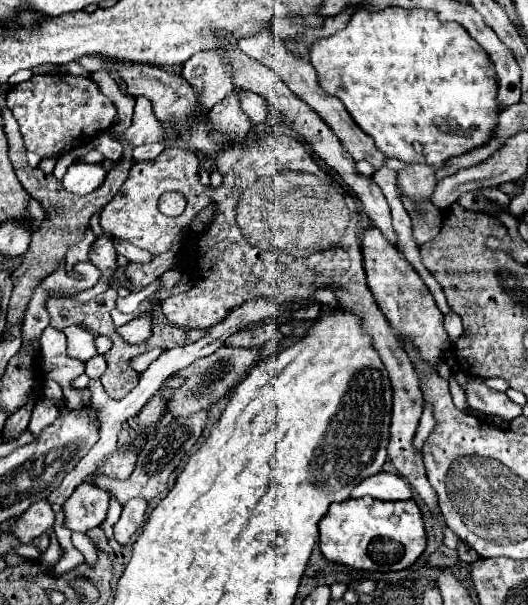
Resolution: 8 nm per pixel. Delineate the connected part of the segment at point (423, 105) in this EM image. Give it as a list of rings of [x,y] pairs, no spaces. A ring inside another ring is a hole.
[[[385,7],[385,9],[375,9],[375,11],[367,11],[367,9],[357,9],[347,27],[343,31],[337,31],[335,35],[329,35],[329,37],[321,37],[317,39],[313,45],[311,45],[311,51],[309,51],[309,61],[311,65],[315,67],[317,75],[319,75],[319,83],[323,87],[323,91],[327,91],[329,95],[335,95],[341,99],[341,103],[345,105],[345,109],[349,111],[349,115],[355,119],[355,123],[369,135],[375,139],[375,145],[377,149],[381,149],[387,157],[397,157],[405,163],[415,163],[415,161],[421,161],[421,163],[435,163],[437,167],[449,159],[449,157],[457,157],[461,153],[467,153],[471,151],[473,147],[481,147],[489,141],[489,137],[493,135],[493,129],[497,127],[497,115],[501,111],[499,103],[495,101],[495,93],[497,93],[497,81],[491,81],[493,79],[493,69],[491,69],[491,63],[483,51],[481,45],[477,45],[477,41],[471,39],[471,35],[459,25],[459,23],[443,23],[437,19],[437,13],[433,11],[425,11],[425,9],[403,9],[403,7]],[[419,141],[425,151],[421,155],[415,153],[413,149],[413,143]]]

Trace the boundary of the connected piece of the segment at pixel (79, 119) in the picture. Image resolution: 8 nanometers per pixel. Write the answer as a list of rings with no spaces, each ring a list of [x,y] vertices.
[[[67,73],[33,75],[29,81],[11,87],[7,107],[21,127],[27,151],[35,151],[39,157],[57,157],[71,151],[93,139],[93,133],[109,129],[115,121],[115,105],[99,91],[97,83]]]

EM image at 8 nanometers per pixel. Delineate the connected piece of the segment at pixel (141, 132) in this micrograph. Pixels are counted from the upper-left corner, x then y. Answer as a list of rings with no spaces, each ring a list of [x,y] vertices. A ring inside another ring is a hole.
[[[137,97],[135,103],[135,115],[133,115],[133,125],[125,133],[113,133],[117,139],[125,137],[127,141],[133,141],[137,145],[145,145],[147,137],[145,135],[165,135],[161,123],[153,115],[153,107],[147,97]]]

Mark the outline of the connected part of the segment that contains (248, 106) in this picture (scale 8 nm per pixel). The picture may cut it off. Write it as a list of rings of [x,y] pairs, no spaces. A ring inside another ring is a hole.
[[[245,93],[241,97],[241,101],[243,101],[243,109],[247,111],[253,125],[261,125],[269,119],[269,105],[267,105],[265,97],[261,97],[257,93]]]

